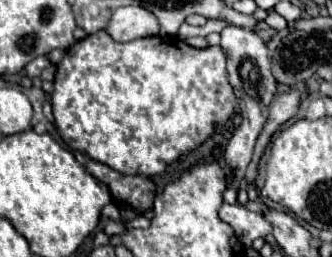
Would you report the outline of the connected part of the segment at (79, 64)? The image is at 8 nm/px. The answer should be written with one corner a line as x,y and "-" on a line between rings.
103,30
97,34
91,34
79,42
75,42
63,56
63,60
57,64
57,72
55,72
55,92
51,94
51,104
53,104
53,116
55,116
55,126
59,128
61,138
65,140
65,144
73,150
85,152
91,160
101,162
121,174
129,174
129,176
155,176
161,174
171,162
175,162
179,158
181,152
191,152
195,150
207,136
211,136
215,132
215,128
223,126
229,116
235,110
237,98
233,94
233,88
227,80
227,70
225,70
225,54
221,50
221,46
207,46
207,48
191,48
189,44
185,44
183,40
179,40
177,36
153,36
153,38
141,38
141,40
133,40
133,42
113,42

